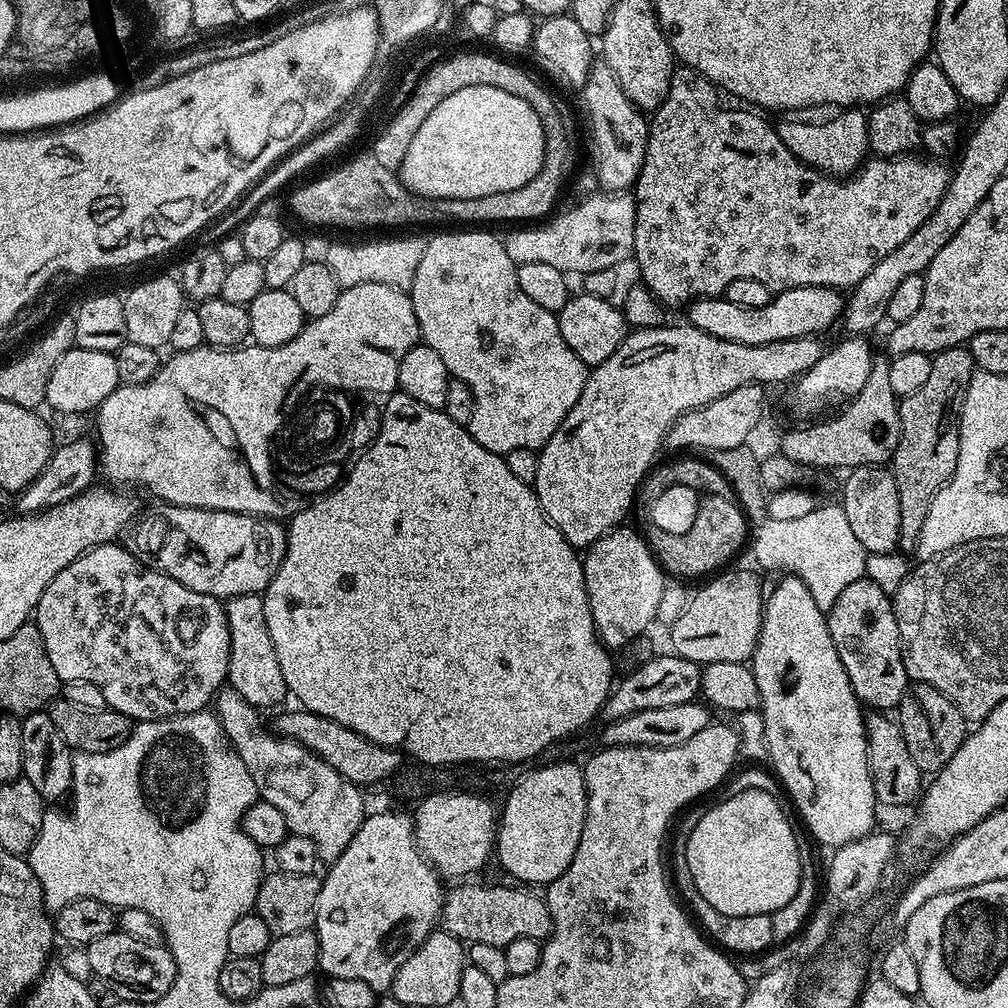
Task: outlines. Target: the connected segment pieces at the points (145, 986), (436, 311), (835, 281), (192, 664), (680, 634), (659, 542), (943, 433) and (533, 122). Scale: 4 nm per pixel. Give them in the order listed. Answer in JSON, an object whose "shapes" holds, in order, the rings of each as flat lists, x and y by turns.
{"shapes":[[[113,930,110,934,102,934,102,938,94,938,94,942,86,945,88,952,88,968,100,980,109,980,116,987,116,996,121,1000,129,1000,138,1006,155,1006,174,986,176,977,176,959,164,944,149,946,147,942,137,942,130,934]],[[440,230,437,232,440,232,437,236,427,237,422,262,418,262,418,270,414,274,414,282,410,289,414,318,418,318,420,340,441,356,449,377,466,382,470,386,470,390,474,394,474,418,470,418,466,427,474,438,474,442,478,442,478,446,486,446,486,450,501,454,510,450,539,450,544,447,546,442,550,442,554,430,558,430,558,426,562,426,566,414,570,414,570,410,574,410,574,402,578,402,578,398,582,394,582,386,586,386,588,381,589,365,583,364,578,358,578,354,574,354,574,350,570,350,570,346,566,346,566,338,562,338,560,333,560,321,557,313,542,310,542,306,536,305,531,298,526,298,526,294,522,294,516,273,518,265,510,258,503,239,492,233,495,231]],[[680,66,672,73,670,90,666,94,662,106,658,106,655,112,651,113,650,116,646,158,644,159,644,165,634,185,636,225,634,226,634,246,632,247,632,251,634,253,634,261,636,260,637,266,640,267,641,277,639,276,639,279,642,281,644,287,649,288,650,291,654,293,661,305,669,306,668,304,681,304,681,306,687,306,691,304,693,300,711,300,713,298,723,297,724,291,730,286,730,282,738,282,738,278,754,278,758,282,765,284,767,288,771,288,773,293,785,292,787,288,798,288,800,286,822,286,823,288,834,288,837,290,851,290,856,287,858,282,862,282,862,278,866,278,866,274,870,274,870,270,874,270,874,266,879,260,886,258,886,254,890,254,890,250,898,250,898,246,902,246,902,242,906,242,906,238,910,238,910,234,914,234,914,230,918,230,918,226,922,226,922,222,926,222,926,218,930,218,930,214,934,214,934,210,938,210,938,202,942,202,942,198,946,194,950,181,950,168,944,165,947,163,941,162,939,159,925,158,920,154,905,154,902,156,893,156,891,158,868,158,865,159,859,171,847,178,828,176,824,172,820,172,818,169,804,164,798,158,794,158,794,154,790,154,790,150,786,150,786,142,782,142,782,138,778,138,775,127,773,127,771,123,767,124,762,117,755,116,755,114,760,114,752,110,744,110,748,112,739,112,736,108,723,108,723,106,720,105,720,99,722,99,722,96,716,85,711,84,706,77,699,76,693,68]],[[113,542,91,548,82,554,46,590,42,590,40,601,34,613,34,623,42,634,42,642,46,642,46,654,50,654,50,662,54,666,54,674,64,683,91,682,102,690,102,698,106,698,108,707,123,716,129,716,133,722,141,720,165,720,171,716,185,716,195,712,205,711,215,701,217,692,225,687,228,679,228,663,230,662,230,630,226,622,224,604,210,594,198,594,198,590,190,590,190,586,182,586,182,582,174,582,165,572,156,572,147,568,138,557,133,556,127,547]],[[732,570,721,571,715,578,701,583,699,585,701,588,697,592,691,593,686,610,682,610,682,614,670,626,670,632,672,632,671,651,680,658,688,659,701,666,714,662,738,662,742,664,751,661,760,637,766,596,763,591,760,593,758,577,751,576,748,572,728,571]],[[701,495,698,515,694,517,694,522,690,525,690,530,686,530,686,534,666,534,666,530,658,530,658,526,651,523,646,530,648,549,655,556,656,563,669,577,679,578,684,582,711,577,725,566,731,565,728,563,739,554,743,544,745,547,750,536,748,518,735,499,706,495]],[[967,347,948,348,932,356,927,382,915,394,900,400,900,441,892,455,890,471,898,486,901,549,915,549,926,514,930,514,930,502,934,502,938,490,942,490,958,466,960,406,976,371]],[[466,86,466,90,454,90,450,98,442,98,442,102,435,106,434,110,427,115,416,133,410,136,404,151,405,157,402,159,398,169,400,181,411,190,415,196,425,196,426,198,482,198,486,194,498,194,499,192,509,192,518,190,542,170,544,161,544,127,538,118,538,114,522,98,514,98,514,94,506,94,506,90,498,90,498,86]]]}

